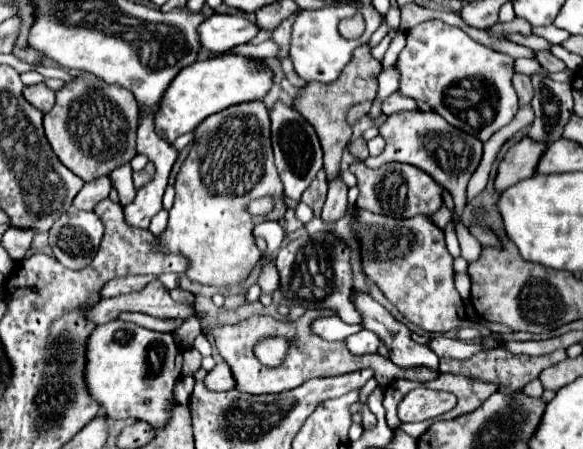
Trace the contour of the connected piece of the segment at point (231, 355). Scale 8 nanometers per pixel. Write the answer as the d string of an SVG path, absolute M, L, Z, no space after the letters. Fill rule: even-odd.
M307 310L299 320L295 322L279 322L273 320L269 316L251 316L249 320L243 320L235 326L217 326L215 328L215 344L219 348L220 355L225 358L225 362L229 364L233 370L233 376L237 380L237 390L247 392L247 394L279 394L285 390L293 390L297 386L301 386L305 380L311 378L323 378L323 376L339 376L339 374L347 374L347 372L355 372L361 368L373 368L375 370L375 380L379 382L381 388L389 386L393 380L399 378L407 378L407 380L433 380L437 378L439 372L431 372L427 368L421 370L403 370L397 368L397 364L393 364L389 358L381 356L381 354L365 354L365 356L353 356L347 348L345 342L327 342L321 336L317 336L311 330L311 324L317 318L325 318L325 316L337 316L337 312L329 312L329 310ZM265 336L285 336L291 342L289 354L285 358L285 364L279 368L265 368L261 366L261 362L257 362L255 354L253 354L253 346L257 340L265 338Z

